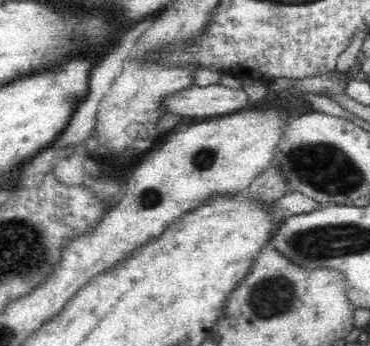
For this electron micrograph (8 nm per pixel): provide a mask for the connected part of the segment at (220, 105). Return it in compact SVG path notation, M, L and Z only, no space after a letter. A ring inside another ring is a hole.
M219 83L204 87L191 86L165 98L165 112L192 119L230 115L247 106L247 94L227 90Z

